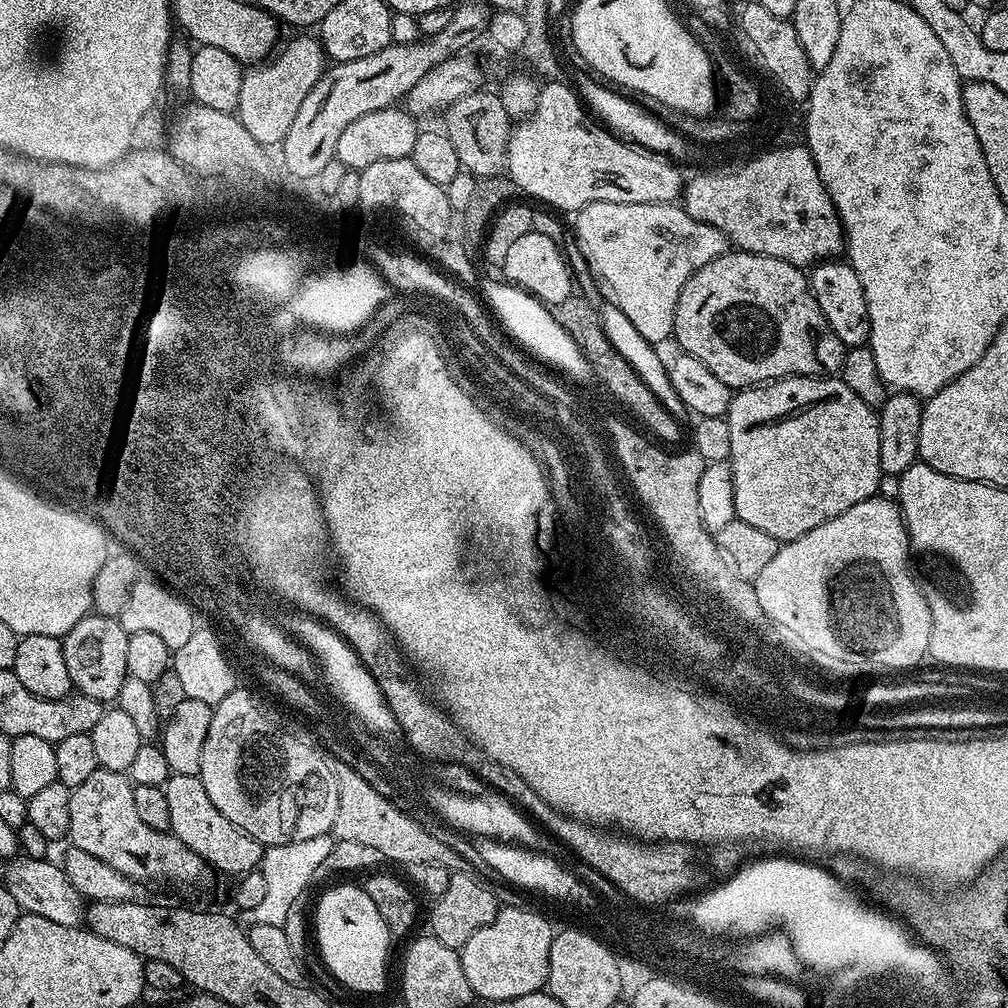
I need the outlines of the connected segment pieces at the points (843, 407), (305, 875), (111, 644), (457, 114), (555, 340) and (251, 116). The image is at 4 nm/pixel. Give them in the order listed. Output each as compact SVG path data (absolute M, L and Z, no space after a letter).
M832 374L822 376L787 376L781 380L773 380L766 384L758 384L754 388L745 388L733 395L728 407L727 422L730 426L730 463L734 478L734 506L736 519L750 522L750 526L758 526L758 530L766 530L766 534L774 534L774 538L787 542L814 530L814 526L822 526L822 522L830 522L830 518L838 518L842 510L850 510L850 506L858 506L866 498L877 495L881 491L880 459L878 458L878 434L880 433L880 417L877 409L869 408L846 382Z
M331 835L318 838L305 838L303 842L290 842L282 846L268 846L260 860L258 871L266 878L266 891L262 902L254 906L250 914L251 923L262 926L285 927L289 922L288 911L296 904L296 899L308 888L308 883L316 880L318 866L329 856L334 843Z
M89 614L74 622L74 626L62 638L62 658L66 658L66 670L70 670L72 687L79 695L101 702L115 701L122 690L122 682L126 682L129 676L126 670L126 642L129 635L115 616Z
M481 90L458 98L449 108L444 109L442 119L442 131L454 145L463 171L483 178L499 176L507 169L510 118L502 106L502 98L495 91Z
M507 282L492 284L488 288L487 307L494 313L495 319L504 323L507 334L513 341L519 344L521 349L527 350L537 360L545 365L551 360L564 366L566 375L574 375L579 378L587 378L591 375L591 363L582 354L582 350L570 338L570 334L560 324L559 319L554 315L553 309L542 300L537 300L524 289L515 287Z
M296 35L300 36L294 37L288 45L285 43L271 58L249 67L242 78L235 115L251 137L265 146L281 143L290 129L294 114L326 71L324 47L320 45L319 39L315 35Z

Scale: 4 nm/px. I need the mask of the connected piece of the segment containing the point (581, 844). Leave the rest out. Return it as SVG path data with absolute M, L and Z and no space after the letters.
M494 762L494 768L486 766L482 772L473 770L472 773L479 781L484 781L490 789L511 801L521 813L527 814L537 825L540 823L554 839L561 840L577 856L576 860L579 863L592 861L594 867L600 868L602 875L608 873L612 881L616 880L621 888L626 888L632 893L637 905L664 904L675 896L683 897L688 894L688 886L702 880L698 866L694 866L698 856L693 845L660 842L653 846L636 838L621 838L611 831L586 824L583 820L564 816L561 812L554 811L526 781L518 778L518 774L514 774L512 770L498 762Z

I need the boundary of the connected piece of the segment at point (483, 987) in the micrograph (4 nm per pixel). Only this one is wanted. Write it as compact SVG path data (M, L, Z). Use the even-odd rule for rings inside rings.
M501 907L496 913L494 922L490 926L482 926L475 934L458 949L462 970L466 970L466 982L470 982L473 997L489 1002L497 1000L509 1000L510 998L522 998L522 994L534 994L541 991L548 982L548 963L550 962L550 946L554 927L544 916L531 912L528 908Z

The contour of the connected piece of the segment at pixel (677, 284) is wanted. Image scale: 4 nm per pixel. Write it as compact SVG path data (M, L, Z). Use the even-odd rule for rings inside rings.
M590 202L585 208L575 213L576 244L582 250L582 258L592 271L596 283L596 292L606 298L642 334L652 345L660 346L664 339L673 335L674 314L678 306L678 294L682 294L682 286L706 262L715 256L729 251L728 238L714 226L706 222L698 222L679 203L671 204L627 204L626 202Z

